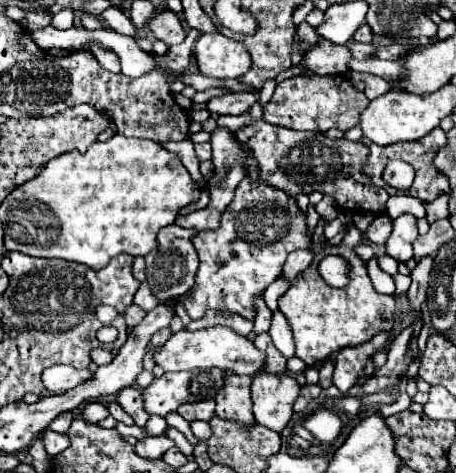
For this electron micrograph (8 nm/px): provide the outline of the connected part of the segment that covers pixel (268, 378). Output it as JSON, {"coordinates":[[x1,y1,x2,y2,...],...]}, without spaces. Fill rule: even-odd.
{"coordinates":[[258,373,252,379,252,403,256,423,282,433,292,417,292,405,298,397,300,385,290,375]]}

